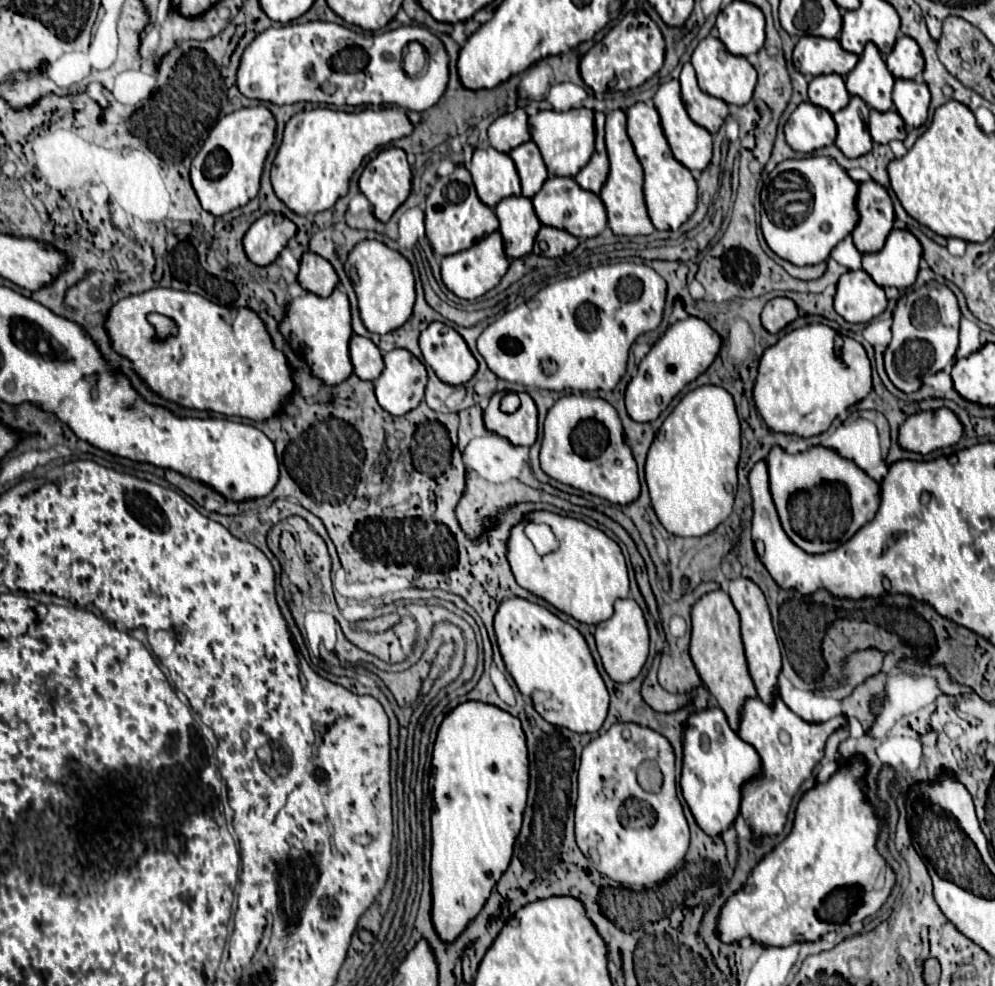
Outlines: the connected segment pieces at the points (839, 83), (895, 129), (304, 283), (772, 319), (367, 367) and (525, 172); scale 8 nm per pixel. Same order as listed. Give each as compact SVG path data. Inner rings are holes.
M827 74L817 76L809 82L809 100L811 104L825 108L827 112L837 112L849 104L849 92L845 88L845 82L839 74Z
M871 110L869 132L871 132L871 138L879 144L889 144L891 140L905 140L907 136L905 122L897 114L897 110L887 110L887 112Z
M313 252L303 254L297 280L303 290L317 296L329 296L339 282L333 266L325 258Z
M773 298L765 304L761 312L761 322L767 332L777 334L787 324L791 324L797 318L797 314L799 314L799 308L791 298Z
M353 334L349 342L349 356L353 370L361 380L375 380L383 372L381 352L369 338Z
M529 140L529 142L521 144L519 148L513 148L509 152L509 156L513 158L513 162L517 166L523 196L533 198L541 190L543 182L547 180L547 168L543 164L543 158L541 158L537 144Z

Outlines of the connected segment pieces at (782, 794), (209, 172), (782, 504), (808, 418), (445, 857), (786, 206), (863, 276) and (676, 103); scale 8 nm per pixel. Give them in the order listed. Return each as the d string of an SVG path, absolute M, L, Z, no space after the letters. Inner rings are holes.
M779 696L773 700L773 706L763 704L761 698L749 698L745 702L739 736L759 752L761 776L749 780L743 786L741 816L747 816L747 824L751 824L751 838L755 842L761 842L763 836L775 836L783 832L791 800L801 782L811 776L813 766L823 758L825 740L833 730L837 730L833 720L823 724L805 722L803 718L795 716Z
M263 106L241 108L223 116L209 132L203 148L191 164L191 184L201 206L213 216L223 216L245 206L257 196L263 162L275 140L275 120Z
M775 446L769 452L767 458L767 468L769 468L769 484L771 484L771 496L775 502L775 508L779 512L781 524L787 532L787 536L805 552L809 554L825 554L831 552L835 548L839 548L841 544L845 544L861 526L865 526L869 520L873 520L877 508L879 508L879 484L869 478L861 468L857 468L851 460L841 458L837 452L823 448L823 446L815 446L811 450L805 450L801 454L787 454L783 452L779 446ZM821 482L841 482L845 484L847 492L849 492L849 504L843 506L845 510L841 510L841 514L833 514L829 516L829 520L817 520L813 528L815 532L797 532L791 526L791 518L787 512L787 502L789 498L799 492L799 490L809 490L813 486L819 486Z
M807 324L791 330L763 352L753 400L767 428L803 438L819 436L829 430L841 410L861 402L871 392L871 364L859 362L863 360L859 357L867 356L864 347L850 337L843 339L841 351L846 360L841 360L835 351L835 330L825 324Z
M463 702L447 714L434 743L431 774L431 824L435 836L435 846L431 852L431 920L443 942L457 940L459 932L475 920L493 886L507 870L527 806L527 786L529 762L525 734L515 716L483 702Z
M827 156L781 162L761 190L761 230L769 248L795 266L821 264L859 222L859 184Z
M865 270L845 272L837 282L835 312L851 324L869 322L879 316L887 306L887 298L881 286Z
M669 80L661 84L653 96L653 104L661 116L661 126L675 160L681 162L685 168L689 168L691 172L703 172L711 162L711 134L689 118L679 94L679 80Z

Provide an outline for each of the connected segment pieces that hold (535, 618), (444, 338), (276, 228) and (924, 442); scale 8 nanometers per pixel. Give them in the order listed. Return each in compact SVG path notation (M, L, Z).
M507 598L495 614L495 636L507 672L513 676L519 692L531 694L535 710L547 722L589 734L601 728L609 708L609 692L577 628L539 604Z
M443 322L429 324L419 336L419 346L425 362L447 384L465 384L477 370L477 360L465 340Z
M265 214L251 224L243 238L245 254L251 262L259 266L267 266L275 262L285 244L295 236L297 228L291 220L281 214Z
M941 408L933 412L917 412L901 424L899 446L909 452L929 454L957 444L961 434L963 426L951 410Z

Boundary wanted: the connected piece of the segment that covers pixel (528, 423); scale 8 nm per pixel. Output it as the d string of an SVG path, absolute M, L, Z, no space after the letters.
M497 392L483 412L485 428L507 438L511 444L531 446L537 440L537 406L533 398L525 392L519 392L521 406L513 414L505 414L499 410L501 398L503 392Z

